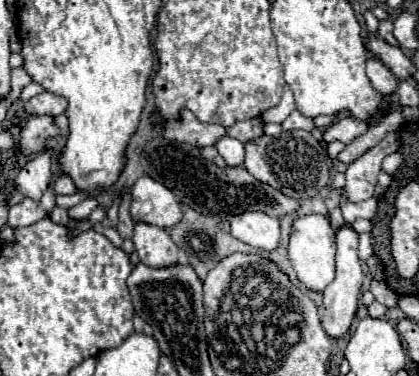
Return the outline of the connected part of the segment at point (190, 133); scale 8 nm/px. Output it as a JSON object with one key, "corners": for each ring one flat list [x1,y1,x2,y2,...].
{"corners":[[182,110,182,120,170,120,164,124,164,136,168,140,204,148,218,142,218,138,224,138,226,128,220,124,204,124,190,110]]}

